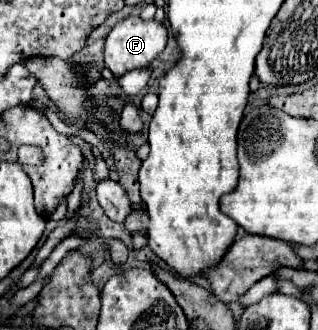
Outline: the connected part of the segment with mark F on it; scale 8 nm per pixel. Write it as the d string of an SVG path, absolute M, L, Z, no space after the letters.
M129 16L129 18L117 22L111 28L109 36L105 38L105 50L103 50L105 66L113 72L115 78L121 78L123 74L127 74L135 68L149 66L161 54L165 44L167 44L167 30L163 24L157 24L155 20L145 22L139 16Z

